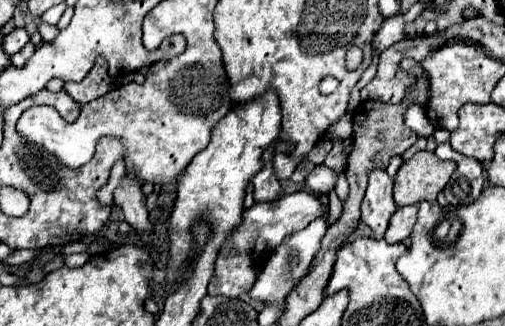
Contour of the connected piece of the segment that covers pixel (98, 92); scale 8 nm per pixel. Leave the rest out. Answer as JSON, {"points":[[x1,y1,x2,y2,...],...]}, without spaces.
{"points":[[103,57,97,59,95,67,89,71,89,75,83,81,65,83,65,91,79,103,79,105,87,105,89,101,105,95,107,91,111,91,115,87,113,79,107,73,107,61]]}

